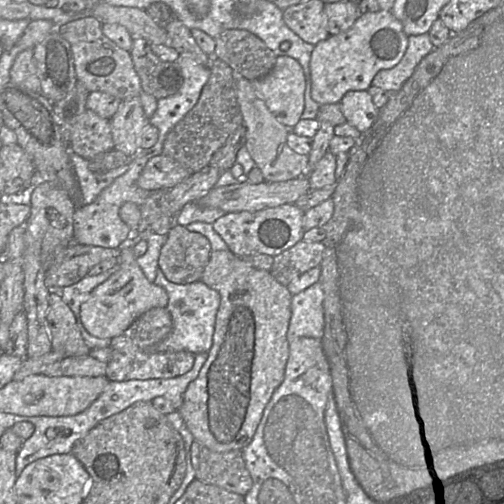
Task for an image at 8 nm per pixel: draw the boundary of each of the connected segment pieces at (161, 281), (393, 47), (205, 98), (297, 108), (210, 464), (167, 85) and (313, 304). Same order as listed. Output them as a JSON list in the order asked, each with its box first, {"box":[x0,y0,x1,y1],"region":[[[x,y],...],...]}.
[{"box":[153,267,220,355],"region":[[[159,267],[153,283],[166,290],[168,294],[166,309],[172,318],[172,330],[166,338],[156,345],[156,350],[188,351],[195,355],[208,353],[213,343],[216,314],[220,305],[219,293],[200,280],[190,284],[172,283],[164,276]]]},{"box":[310,11,408,104],"region":[[[391,11],[360,14],[354,24],[338,35],[317,43],[310,60],[311,97],[320,104],[339,103],[348,91],[368,90],[375,75],[397,65],[404,56],[408,36]]]},{"box":[162,58,242,174],"region":[[[211,58],[210,77],[202,88],[195,106],[168,132],[162,155],[168,156],[192,174],[209,166],[213,154],[220,149],[234,131],[242,125],[237,101],[233,69],[220,59]]]},{"box":[251,56,305,129],"region":[[[278,56],[268,75],[251,82],[257,96],[280,123],[292,129],[299,122],[305,104],[305,76],[297,60]]]},{"box":[191,440,252,496],"region":[[[194,440],[191,462],[195,479],[244,496],[252,486],[241,450],[214,452]]]},{"box":[130,38,183,100],"region":[[[144,38],[133,39],[130,51],[133,65],[140,78],[142,92],[157,100],[174,95],[183,83],[181,68],[177,61],[160,60]]]},{"box":[289,282,324,343],"region":[[[319,282],[292,296],[289,343],[301,337],[321,339],[324,332],[324,292]]]}]

